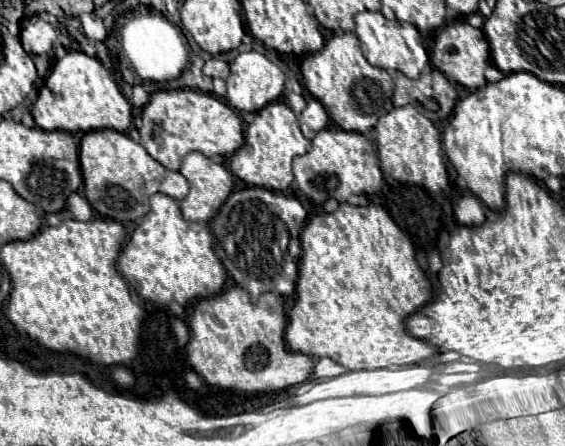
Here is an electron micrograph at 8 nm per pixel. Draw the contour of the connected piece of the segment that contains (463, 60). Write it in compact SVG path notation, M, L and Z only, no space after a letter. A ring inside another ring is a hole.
M456 21L446 25L442 33L436 37L436 45L430 55L430 61L438 71L442 71L450 81L456 81L458 85L464 85L468 89L480 89L488 83L484 77L488 59L490 59L490 47L484 31L470 27L466 21Z

